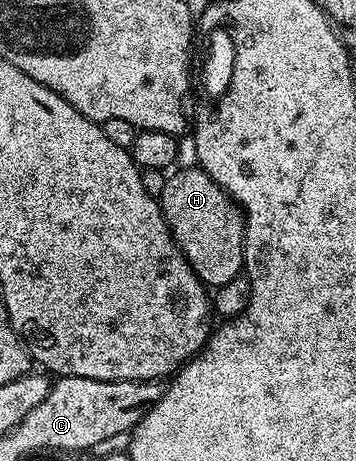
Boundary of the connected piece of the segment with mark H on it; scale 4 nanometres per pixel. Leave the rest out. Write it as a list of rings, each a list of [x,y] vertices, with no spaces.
[[[193,169],[171,173],[167,177],[160,205],[174,241],[189,260],[198,279],[207,288],[217,288],[243,273],[246,219],[243,207],[231,198],[223,186],[216,184],[216,180],[212,180],[212,176],[202,169]]]

